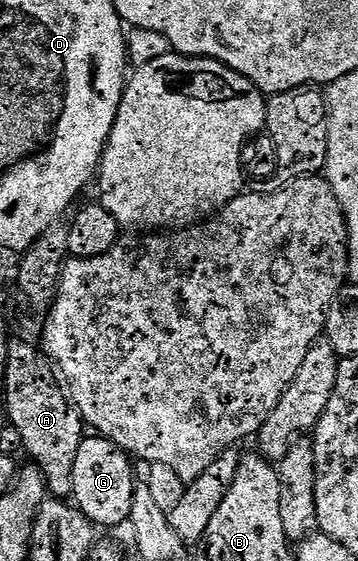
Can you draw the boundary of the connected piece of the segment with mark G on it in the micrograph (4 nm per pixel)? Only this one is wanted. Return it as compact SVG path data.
M86 437L79 445L79 457L75 457L75 485L72 498L75 506L98 528L110 529L129 521L133 504L133 467L130 456L104 437Z

